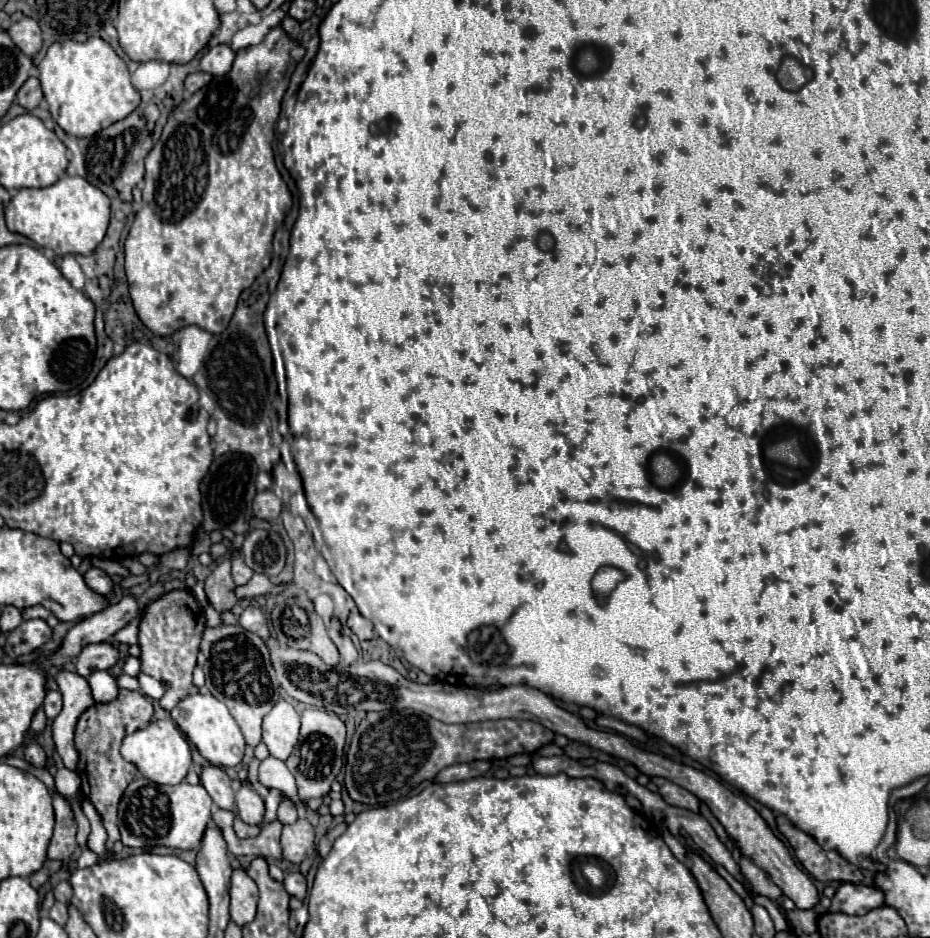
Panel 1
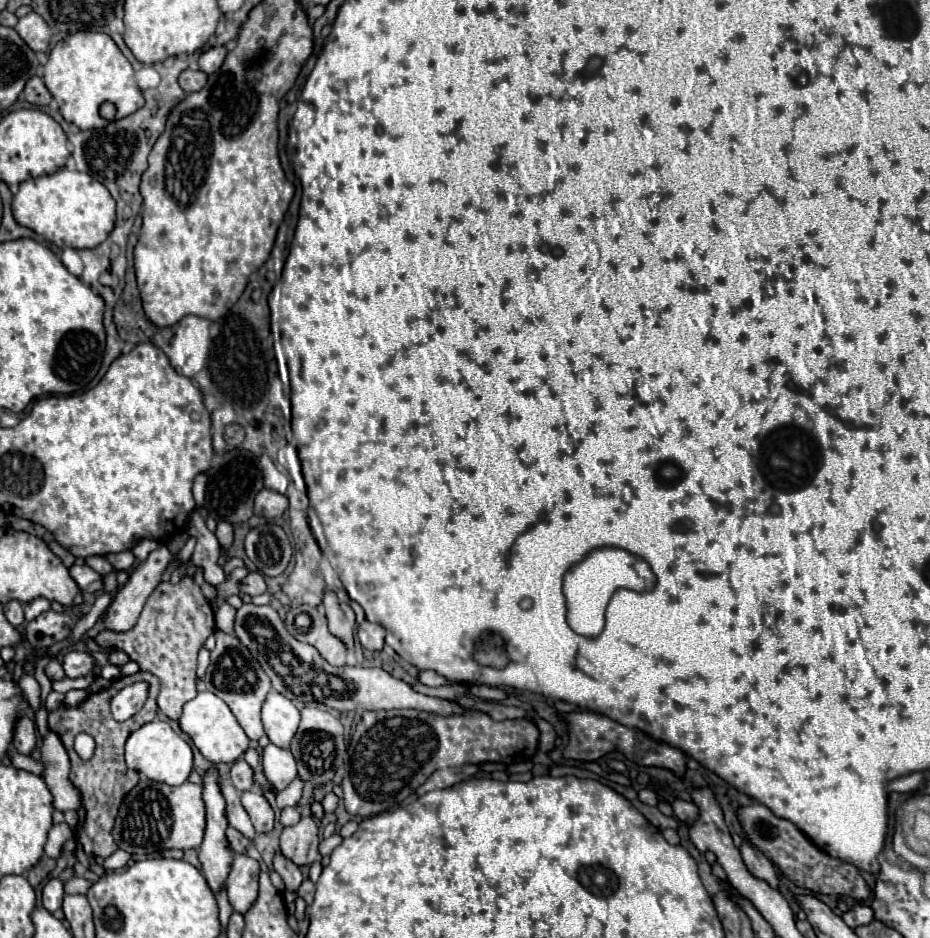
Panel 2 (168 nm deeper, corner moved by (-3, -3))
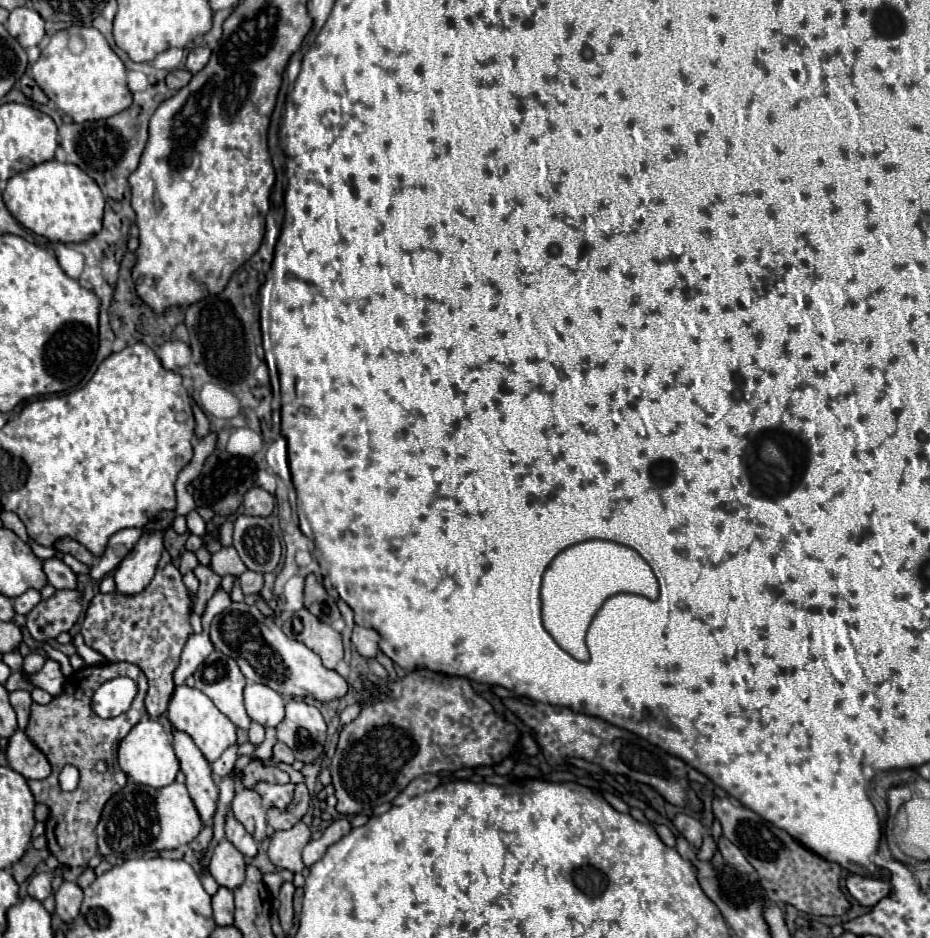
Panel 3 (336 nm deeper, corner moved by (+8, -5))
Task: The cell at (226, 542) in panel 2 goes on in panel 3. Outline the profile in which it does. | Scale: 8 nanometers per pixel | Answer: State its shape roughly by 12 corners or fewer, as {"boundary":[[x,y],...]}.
{"boundary":[[196,511],[186,515],[190,533],[204,537],[206,523]]}

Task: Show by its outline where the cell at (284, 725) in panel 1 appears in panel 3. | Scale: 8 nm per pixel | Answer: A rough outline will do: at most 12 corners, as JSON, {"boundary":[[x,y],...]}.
{"boundary":[[246,685],[244,705],[264,729],[284,719],[282,697],[264,685]]}

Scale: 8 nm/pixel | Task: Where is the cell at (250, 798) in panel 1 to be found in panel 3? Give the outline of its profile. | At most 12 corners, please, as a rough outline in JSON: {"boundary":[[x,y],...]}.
{"boundary":[[238,789],[234,817],[260,843],[268,837],[266,809],[256,791]]}

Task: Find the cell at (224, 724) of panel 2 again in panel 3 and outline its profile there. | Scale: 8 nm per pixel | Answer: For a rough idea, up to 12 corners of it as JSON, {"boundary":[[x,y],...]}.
{"boundary":[[176,687],[166,715],[214,763],[236,727],[200,689]]}

